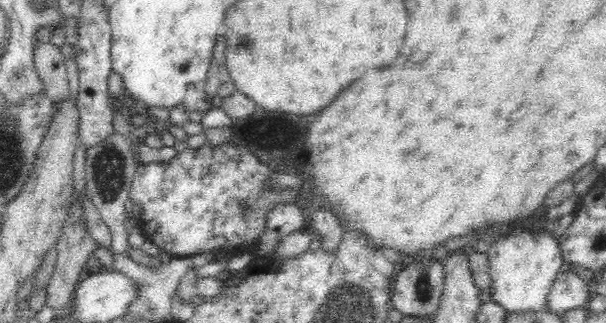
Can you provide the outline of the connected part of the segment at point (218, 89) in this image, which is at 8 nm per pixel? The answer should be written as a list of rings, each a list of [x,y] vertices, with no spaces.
[[[219,32],[213,44],[213,54],[203,80],[203,102],[212,103],[215,97],[225,98],[235,94],[237,87],[226,65],[226,37]]]

